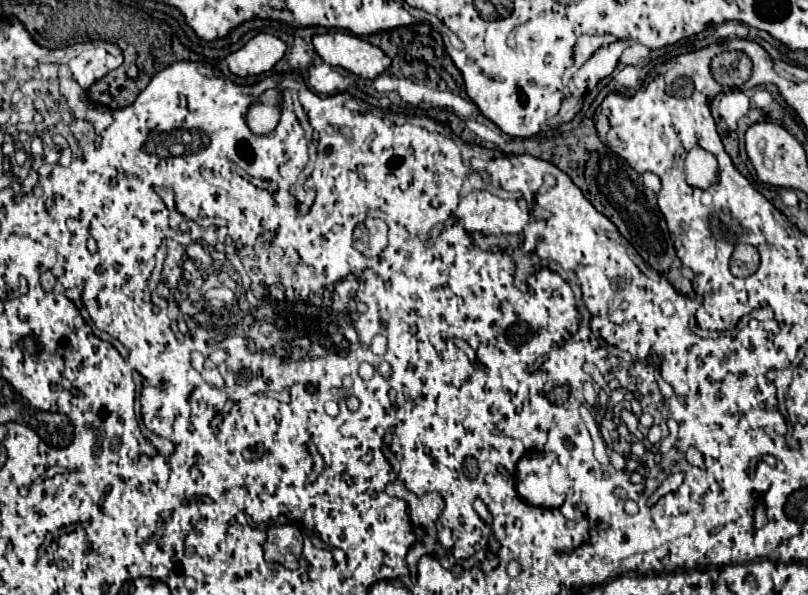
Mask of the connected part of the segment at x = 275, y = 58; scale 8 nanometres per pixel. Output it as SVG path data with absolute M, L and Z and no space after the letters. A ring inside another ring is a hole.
M257 34L241 50L227 56L229 70L239 76L259 76L269 72L285 54L285 42L271 34Z

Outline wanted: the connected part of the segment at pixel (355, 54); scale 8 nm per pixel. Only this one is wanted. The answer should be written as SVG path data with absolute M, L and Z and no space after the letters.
M323 34L313 38L315 52L323 62L331 66L341 66L355 76L373 80L389 68L389 58L375 46L363 42L353 34Z

